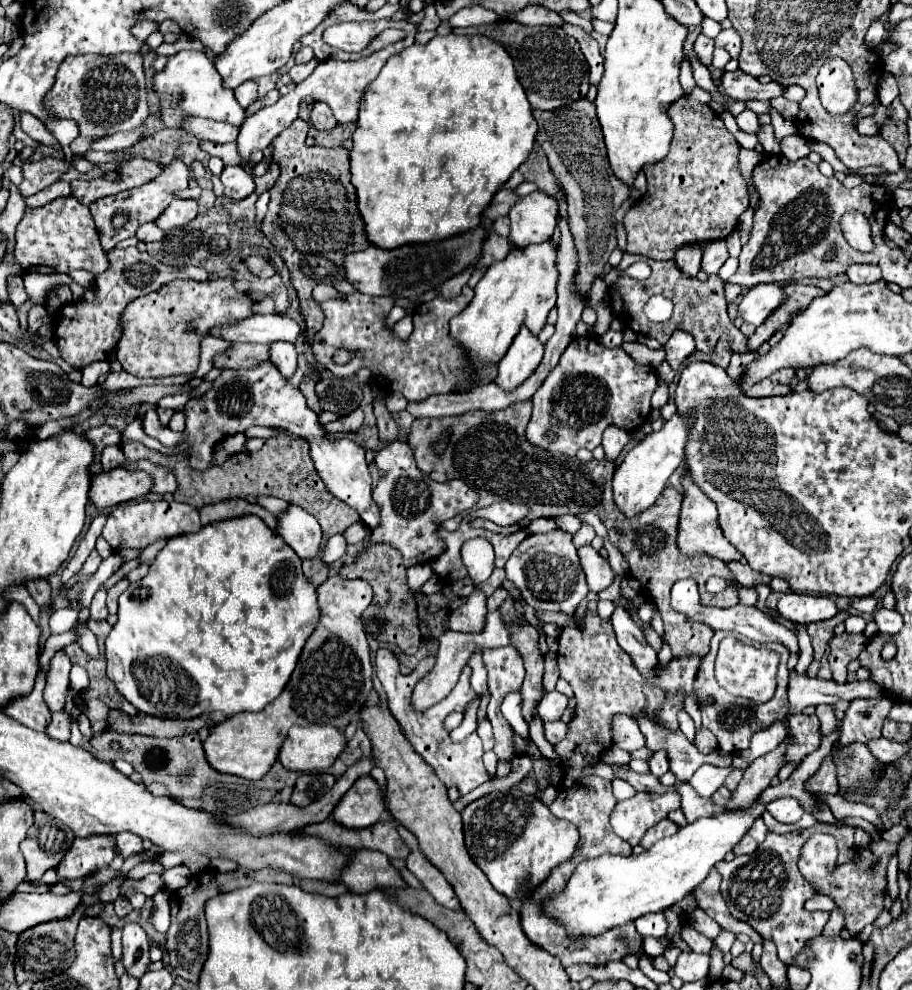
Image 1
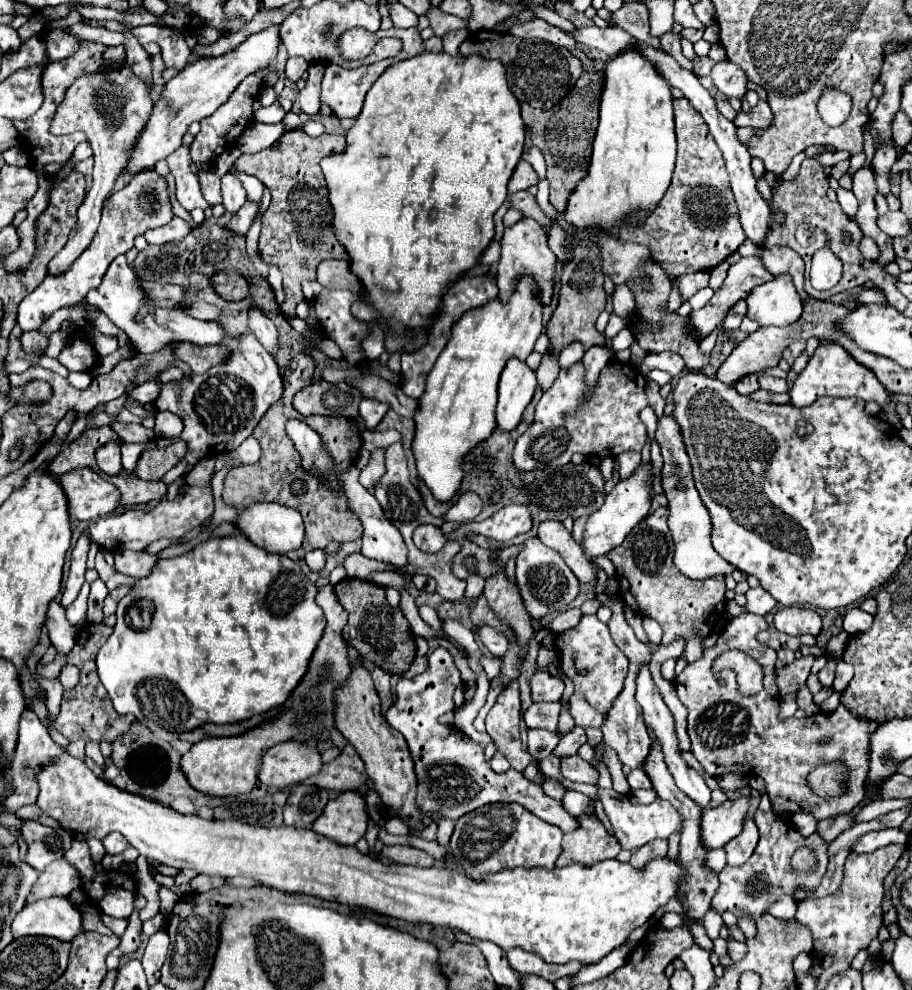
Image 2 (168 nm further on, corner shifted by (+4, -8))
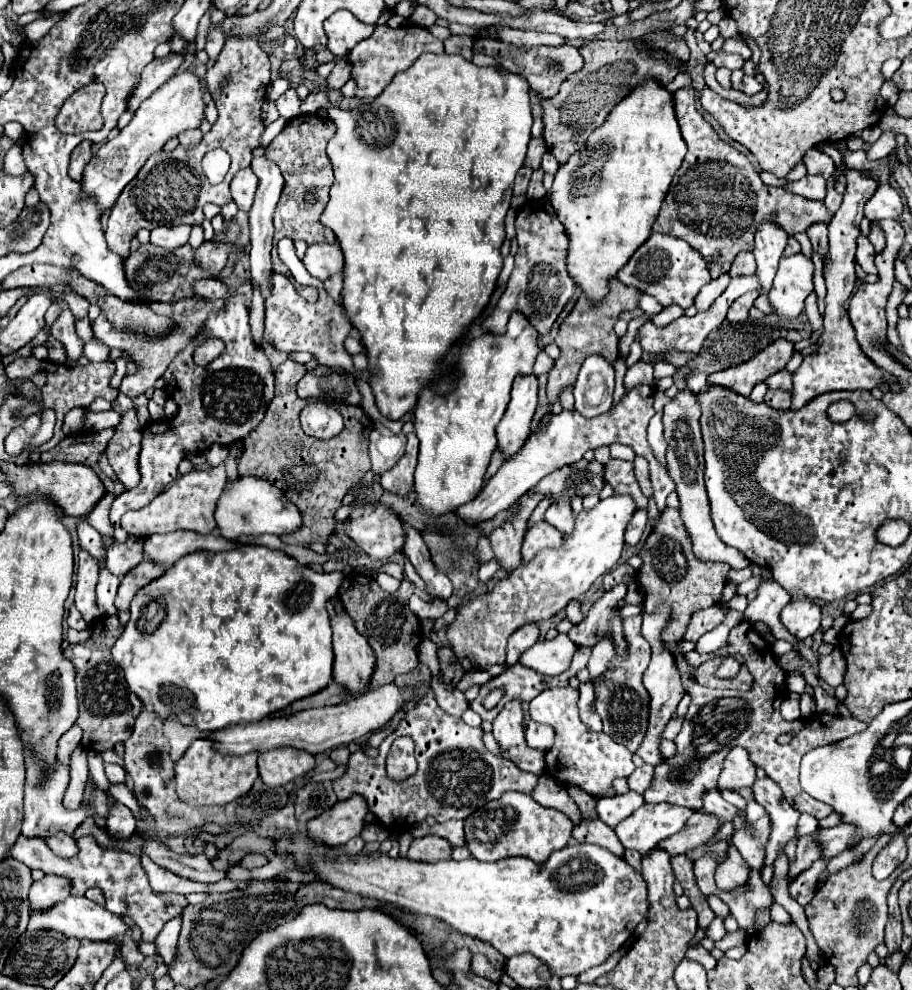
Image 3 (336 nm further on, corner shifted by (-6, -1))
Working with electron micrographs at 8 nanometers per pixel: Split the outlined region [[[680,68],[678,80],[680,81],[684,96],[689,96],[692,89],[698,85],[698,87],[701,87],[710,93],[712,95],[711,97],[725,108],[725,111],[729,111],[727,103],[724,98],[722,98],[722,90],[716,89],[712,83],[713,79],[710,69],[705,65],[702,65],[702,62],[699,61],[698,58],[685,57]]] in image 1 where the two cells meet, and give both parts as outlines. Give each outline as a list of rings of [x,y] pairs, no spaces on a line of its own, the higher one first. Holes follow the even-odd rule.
[[[688,57],[684,58],[682,65],[680,65],[680,75],[679,81],[683,89],[684,96],[689,96],[689,93],[692,92],[692,89],[696,86],[696,81],[694,81],[694,73],[692,73],[692,66],[690,66],[690,61]]]
[[[688,57],[688,61],[690,61],[690,66],[692,66],[691,69],[692,73],[694,73],[693,78],[694,81],[696,81],[696,85],[710,93],[712,95],[711,97],[725,108],[725,111],[729,111],[727,103],[724,98],[722,98],[722,90],[716,89],[712,83],[713,79],[710,69],[705,65],[702,65],[702,62],[696,57]]]

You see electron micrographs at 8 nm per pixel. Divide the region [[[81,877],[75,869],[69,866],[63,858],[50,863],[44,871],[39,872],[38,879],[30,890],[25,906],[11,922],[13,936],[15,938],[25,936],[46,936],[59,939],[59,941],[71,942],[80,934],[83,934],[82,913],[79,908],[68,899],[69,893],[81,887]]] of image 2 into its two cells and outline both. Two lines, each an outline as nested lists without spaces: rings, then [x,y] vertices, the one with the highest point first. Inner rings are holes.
[[[63,858],[50,863],[44,871],[39,872],[38,879],[30,890],[25,904],[32,904],[40,899],[66,897],[81,887],[81,877]]]
[[[66,897],[40,899],[25,904],[11,922],[15,938],[25,936],[46,936],[71,942],[83,934],[82,913]]]

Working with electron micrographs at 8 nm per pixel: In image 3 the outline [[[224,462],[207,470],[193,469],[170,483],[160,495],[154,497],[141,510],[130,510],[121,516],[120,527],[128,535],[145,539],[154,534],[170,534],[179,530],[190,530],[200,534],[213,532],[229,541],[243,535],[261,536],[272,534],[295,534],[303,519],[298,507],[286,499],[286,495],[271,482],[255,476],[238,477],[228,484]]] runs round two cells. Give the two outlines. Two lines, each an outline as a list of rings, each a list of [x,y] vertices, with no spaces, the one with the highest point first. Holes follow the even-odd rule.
[[[224,462],[216,467],[207,470],[193,469],[186,475],[179,475],[179,478],[170,483],[160,495],[154,497],[141,510],[130,510],[121,516],[120,527],[128,535],[145,539],[154,534],[170,534],[179,530],[190,530],[200,534],[216,532],[215,509],[219,497],[228,484]]]
[[[255,476],[238,477],[234,483],[225,485],[215,509],[216,533],[229,541],[243,535],[261,536],[272,534],[295,534],[303,519],[298,507],[286,499],[286,495],[271,482]]]

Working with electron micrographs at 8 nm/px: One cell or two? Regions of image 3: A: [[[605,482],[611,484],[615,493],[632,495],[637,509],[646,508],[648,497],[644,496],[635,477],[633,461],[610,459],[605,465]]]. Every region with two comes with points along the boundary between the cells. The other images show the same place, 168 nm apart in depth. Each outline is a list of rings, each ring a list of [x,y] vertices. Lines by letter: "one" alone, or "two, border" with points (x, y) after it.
A: one

